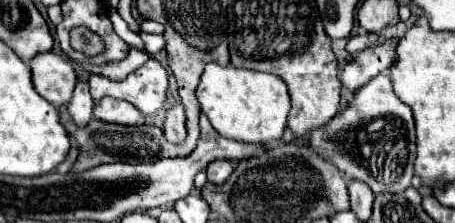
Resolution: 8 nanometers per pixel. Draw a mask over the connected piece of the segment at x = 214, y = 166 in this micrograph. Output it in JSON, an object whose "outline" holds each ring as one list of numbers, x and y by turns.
{"outline":[[227,159,211,161,207,167,207,181,209,183,223,183,233,173,233,163]]}

